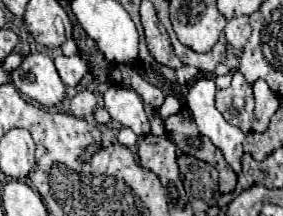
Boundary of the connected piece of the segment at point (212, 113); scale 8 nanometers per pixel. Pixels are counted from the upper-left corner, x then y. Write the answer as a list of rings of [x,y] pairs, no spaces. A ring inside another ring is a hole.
[[[198,78],[188,94],[186,94],[186,106],[194,114],[194,122],[206,138],[212,140],[214,146],[218,146],[226,158],[226,162],[232,166],[234,172],[240,170],[240,156],[242,156],[242,144],[244,144],[244,132],[236,126],[230,126],[222,114],[214,106],[214,94],[216,84],[212,78]]]

